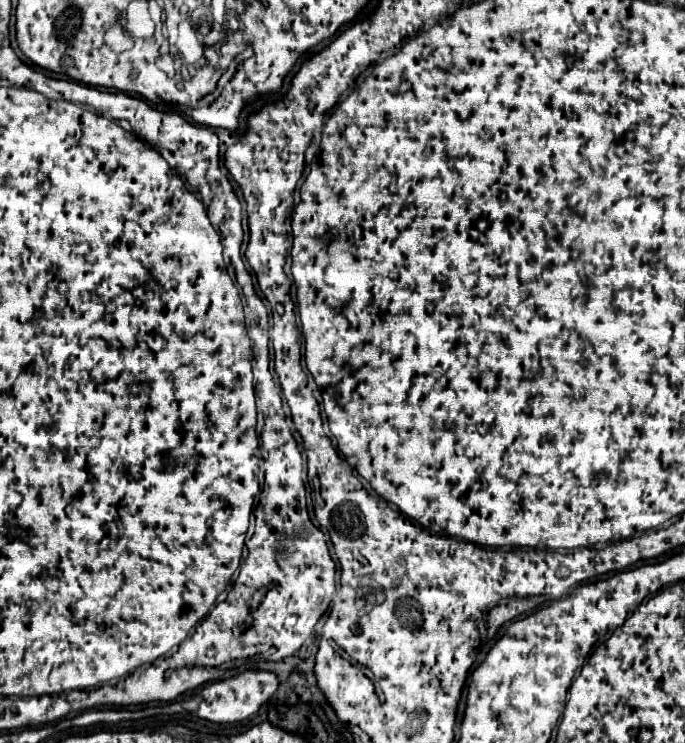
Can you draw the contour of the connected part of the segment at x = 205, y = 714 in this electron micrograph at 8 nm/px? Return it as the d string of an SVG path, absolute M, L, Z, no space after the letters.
M247 672L247 674L239 674L235 678L225 678L225 680L213 682L197 692L203 698L199 704L197 716L203 720L209 720L209 722L217 722L217 724L241 722L241 720L249 718L251 714L255 714L259 710L259 706L265 704L273 696L273 692L277 690L277 684L279 684L277 676L271 672Z

